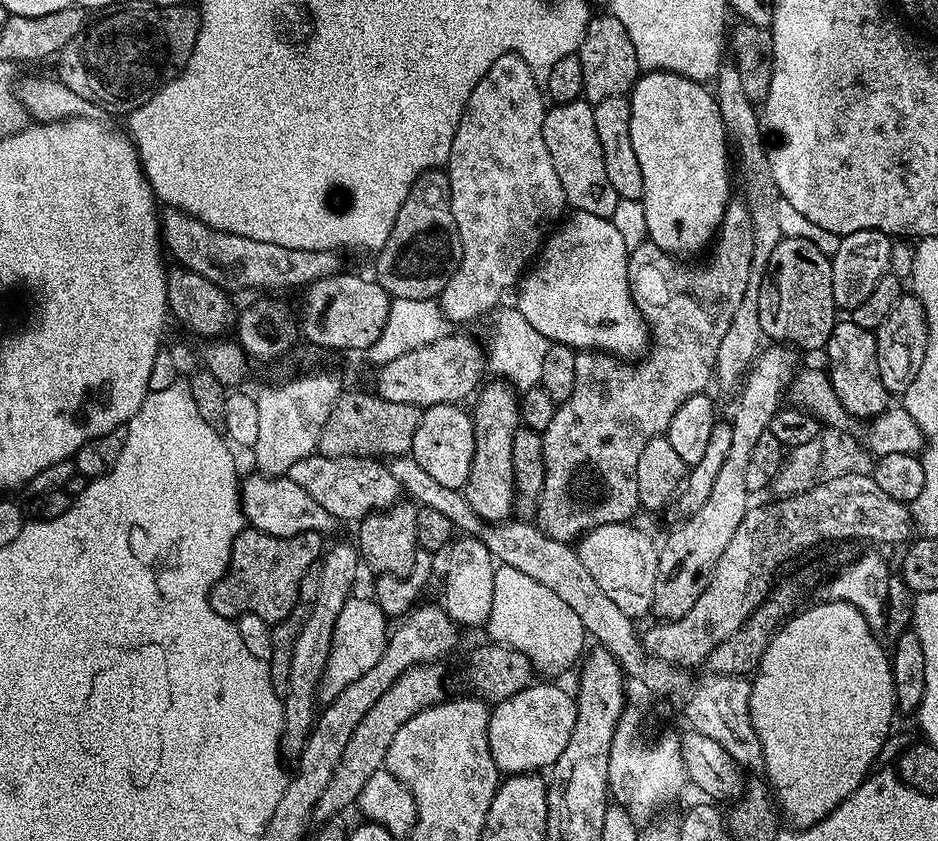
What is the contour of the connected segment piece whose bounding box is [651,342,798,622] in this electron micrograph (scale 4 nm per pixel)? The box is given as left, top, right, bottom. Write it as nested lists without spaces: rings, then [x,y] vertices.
[[[769,343],[752,361],[743,377],[742,387],[739,389],[740,397],[737,398],[736,409],[730,417],[731,447],[715,477],[711,493],[707,496],[706,502],[699,506],[696,512],[684,518],[684,521],[665,538],[664,544],[662,540],[659,545],[660,557],[654,578],[651,610],[651,615],[656,616],[657,621],[677,620],[692,609],[694,602],[698,602],[702,590],[706,590],[714,566],[718,566],[718,558],[722,558],[734,530],[738,530],[742,518],[746,518],[750,507],[750,494],[746,490],[748,459],[758,438],[762,438],[762,434],[768,432],[770,418],[775,412],[780,411],[785,403],[786,393],[798,371],[795,354],[797,355],[789,345]]]

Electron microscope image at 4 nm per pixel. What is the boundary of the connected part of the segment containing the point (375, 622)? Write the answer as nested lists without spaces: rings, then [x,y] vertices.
[[[351,596],[348,598],[342,611],[338,614],[334,624],[334,637],[331,639],[330,654],[327,656],[326,670],[323,671],[317,688],[317,701],[321,705],[329,704],[350,686],[362,678],[367,670],[372,670],[378,664],[378,659],[385,652],[388,637],[388,618],[375,599],[358,598]]]

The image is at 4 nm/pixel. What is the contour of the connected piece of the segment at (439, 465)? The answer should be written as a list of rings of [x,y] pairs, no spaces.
[[[454,403],[423,409],[410,453],[430,478],[447,488],[463,489],[466,478],[470,478],[470,462],[474,462],[474,422],[462,408],[459,403]]]

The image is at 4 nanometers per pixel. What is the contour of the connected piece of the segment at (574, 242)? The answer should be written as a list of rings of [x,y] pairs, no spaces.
[[[577,211],[571,215],[555,229],[556,233],[553,231],[545,239],[534,263],[525,271],[514,292],[514,307],[551,343],[565,344],[577,350],[607,352],[624,362],[635,361],[649,351],[650,333],[644,315],[632,301],[628,281],[630,244],[624,241],[619,226],[612,224],[616,222],[609,217]]]

